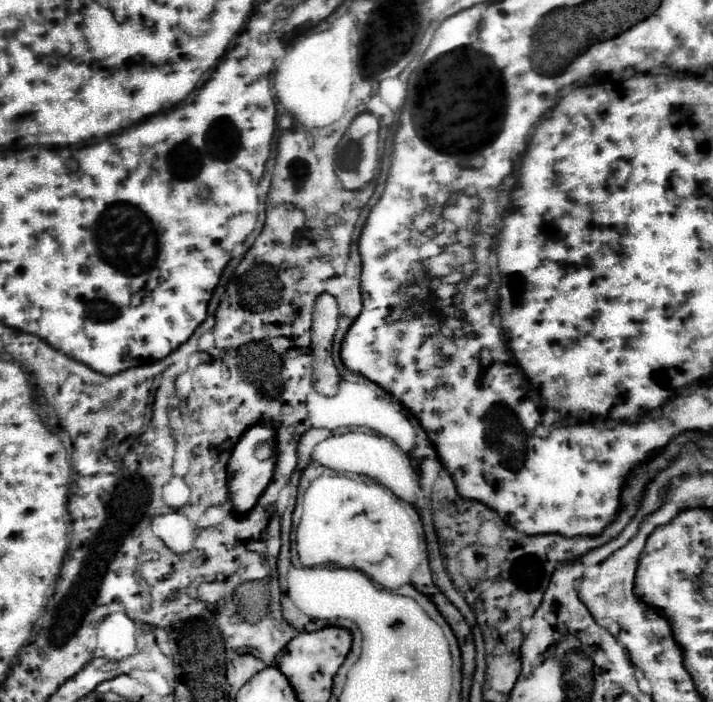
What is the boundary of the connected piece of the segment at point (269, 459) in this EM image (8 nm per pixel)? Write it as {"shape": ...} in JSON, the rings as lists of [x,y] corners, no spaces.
{"shape":[[[253,425],[243,433],[227,463],[229,473],[227,489],[235,515],[245,515],[257,505],[259,497],[263,495],[265,487],[273,477],[273,467],[275,467],[275,429],[271,425]]]}

